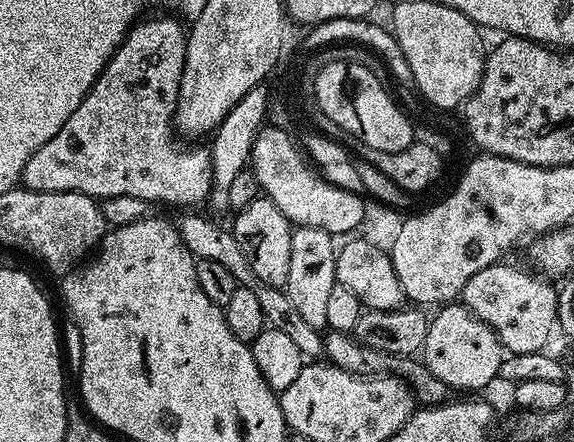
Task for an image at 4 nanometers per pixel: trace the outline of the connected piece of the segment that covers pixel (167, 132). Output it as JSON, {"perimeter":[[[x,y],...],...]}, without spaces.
{"perimeter":[[[147,16],[145,19],[131,25],[129,33],[120,43],[118,50],[108,59],[108,63],[92,83],[88,95],[84,95],[80,107],[76,107],[76,111],[72,111],[72,115],[68,115],[68,123],[64,123],[64,127],[60,127],[60,131],[56,131],[56,135],[52,135],[52,139],[48,139],[48,143],[44,143],[44,147],[40,147],[40,151],[36,151],[28,159],[28,163],[24,163],[24,171],[20,181],[25,188],[36,192],[78,192],[95,199],[105,199],[107,197],[115,197],[116,195],[130,195],[135,196],[136,199],[144,199],[147,203],[159,201],[162,205],[186,205],[182,207],[198,207],[201,201],[203,204],[209,198],[210,184],[212,183],[210,150],[202,143],[186,143],[186,146],[181,149],[178,146],[179,138],[176,136],[174,127],[174,112],[178,106],[178,92],[180,91],[180,79],[184,71],[188,33],[184,28],[183,22],[177,16],[162,16],[166,17],[148,18],[149,16]]]}

